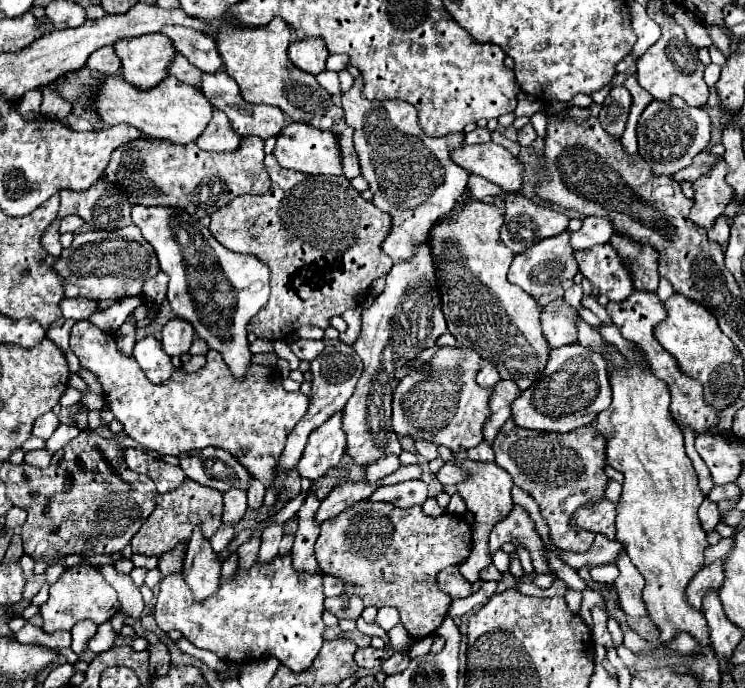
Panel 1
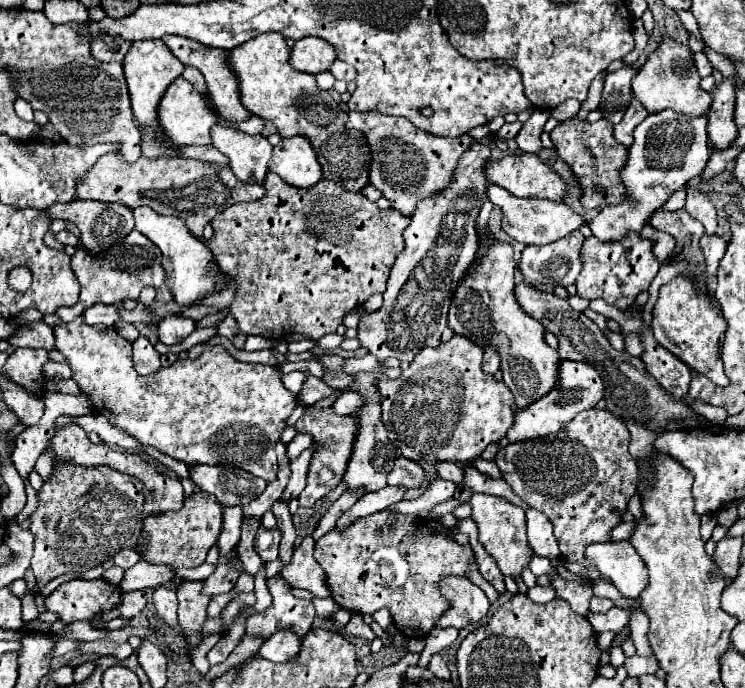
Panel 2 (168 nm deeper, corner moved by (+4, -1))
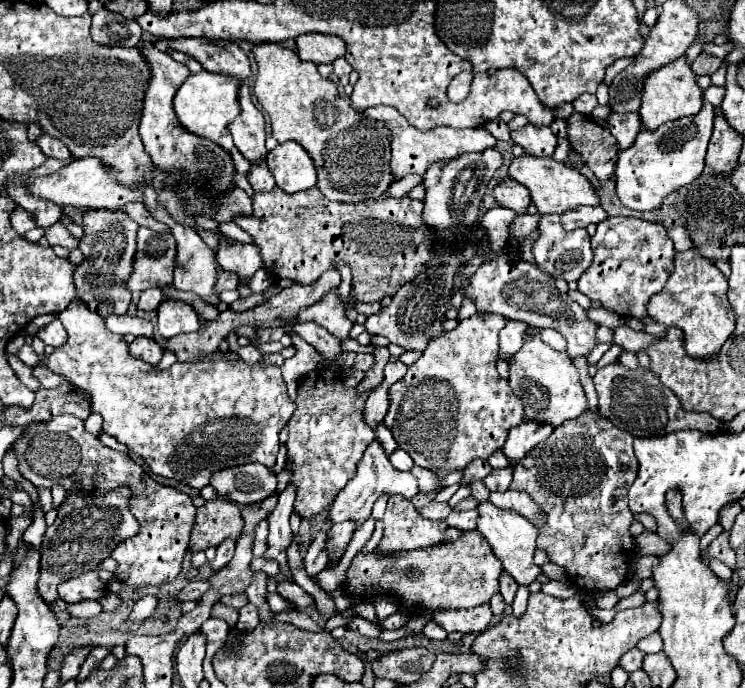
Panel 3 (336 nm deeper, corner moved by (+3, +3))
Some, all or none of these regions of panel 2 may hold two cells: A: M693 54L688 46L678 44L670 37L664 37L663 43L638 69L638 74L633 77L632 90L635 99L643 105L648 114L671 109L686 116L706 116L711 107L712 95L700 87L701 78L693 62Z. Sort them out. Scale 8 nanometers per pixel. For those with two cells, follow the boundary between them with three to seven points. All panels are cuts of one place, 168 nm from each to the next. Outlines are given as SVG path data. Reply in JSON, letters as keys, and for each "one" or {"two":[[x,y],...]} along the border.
{"A":"one"}

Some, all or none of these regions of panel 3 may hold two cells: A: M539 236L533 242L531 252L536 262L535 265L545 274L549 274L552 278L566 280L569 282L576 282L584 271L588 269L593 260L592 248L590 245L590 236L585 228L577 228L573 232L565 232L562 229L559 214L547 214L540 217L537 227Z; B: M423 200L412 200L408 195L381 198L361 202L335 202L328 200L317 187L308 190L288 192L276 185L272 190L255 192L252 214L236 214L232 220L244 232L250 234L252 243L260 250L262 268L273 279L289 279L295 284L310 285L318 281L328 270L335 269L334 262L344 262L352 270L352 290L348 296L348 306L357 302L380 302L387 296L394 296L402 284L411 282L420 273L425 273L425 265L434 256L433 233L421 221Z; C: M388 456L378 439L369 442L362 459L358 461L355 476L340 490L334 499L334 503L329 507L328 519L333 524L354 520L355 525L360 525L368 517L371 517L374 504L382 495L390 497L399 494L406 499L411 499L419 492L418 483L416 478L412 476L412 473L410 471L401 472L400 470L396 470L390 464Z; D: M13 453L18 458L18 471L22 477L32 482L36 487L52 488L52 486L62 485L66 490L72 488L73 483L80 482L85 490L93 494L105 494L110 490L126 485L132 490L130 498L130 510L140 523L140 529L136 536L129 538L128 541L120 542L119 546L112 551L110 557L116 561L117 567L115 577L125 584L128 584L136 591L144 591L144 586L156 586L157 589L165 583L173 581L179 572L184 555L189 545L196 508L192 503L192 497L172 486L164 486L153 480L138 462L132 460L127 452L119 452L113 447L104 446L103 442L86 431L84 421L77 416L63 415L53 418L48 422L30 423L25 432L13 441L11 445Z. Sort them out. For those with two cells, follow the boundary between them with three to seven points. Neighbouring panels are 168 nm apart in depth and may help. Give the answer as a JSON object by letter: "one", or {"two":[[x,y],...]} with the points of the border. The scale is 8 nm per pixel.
{"A":"one","B":"one","C":"one","D":"one"}

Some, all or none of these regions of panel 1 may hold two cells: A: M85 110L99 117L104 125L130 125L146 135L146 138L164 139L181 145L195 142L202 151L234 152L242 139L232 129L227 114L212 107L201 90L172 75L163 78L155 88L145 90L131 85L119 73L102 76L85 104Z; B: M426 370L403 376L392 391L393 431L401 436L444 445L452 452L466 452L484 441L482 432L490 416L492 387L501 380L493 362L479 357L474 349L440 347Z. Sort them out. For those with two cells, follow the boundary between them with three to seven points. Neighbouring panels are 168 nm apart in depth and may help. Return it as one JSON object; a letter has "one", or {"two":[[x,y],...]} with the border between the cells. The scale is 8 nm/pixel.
{"A":{"two":[[212,107],[211,118],[194,141]]},"B":{"two":[[484,360],[475,375],[475,380],[481,386],[491,388]]}}

